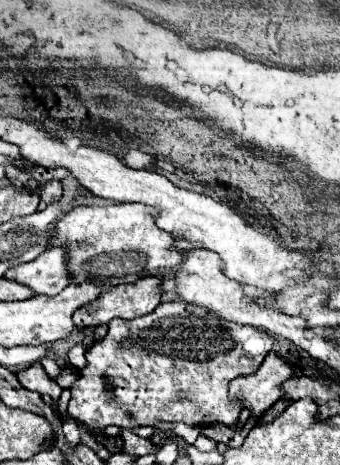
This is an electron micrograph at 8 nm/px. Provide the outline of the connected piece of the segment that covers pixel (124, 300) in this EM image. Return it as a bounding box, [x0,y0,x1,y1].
[72,278,162,328]

